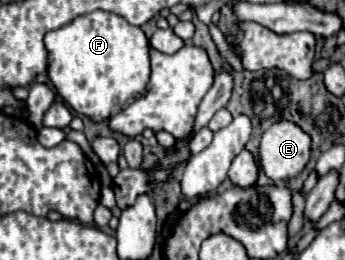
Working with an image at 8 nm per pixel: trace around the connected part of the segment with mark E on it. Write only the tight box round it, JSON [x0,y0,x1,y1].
[259,120,311,180]

